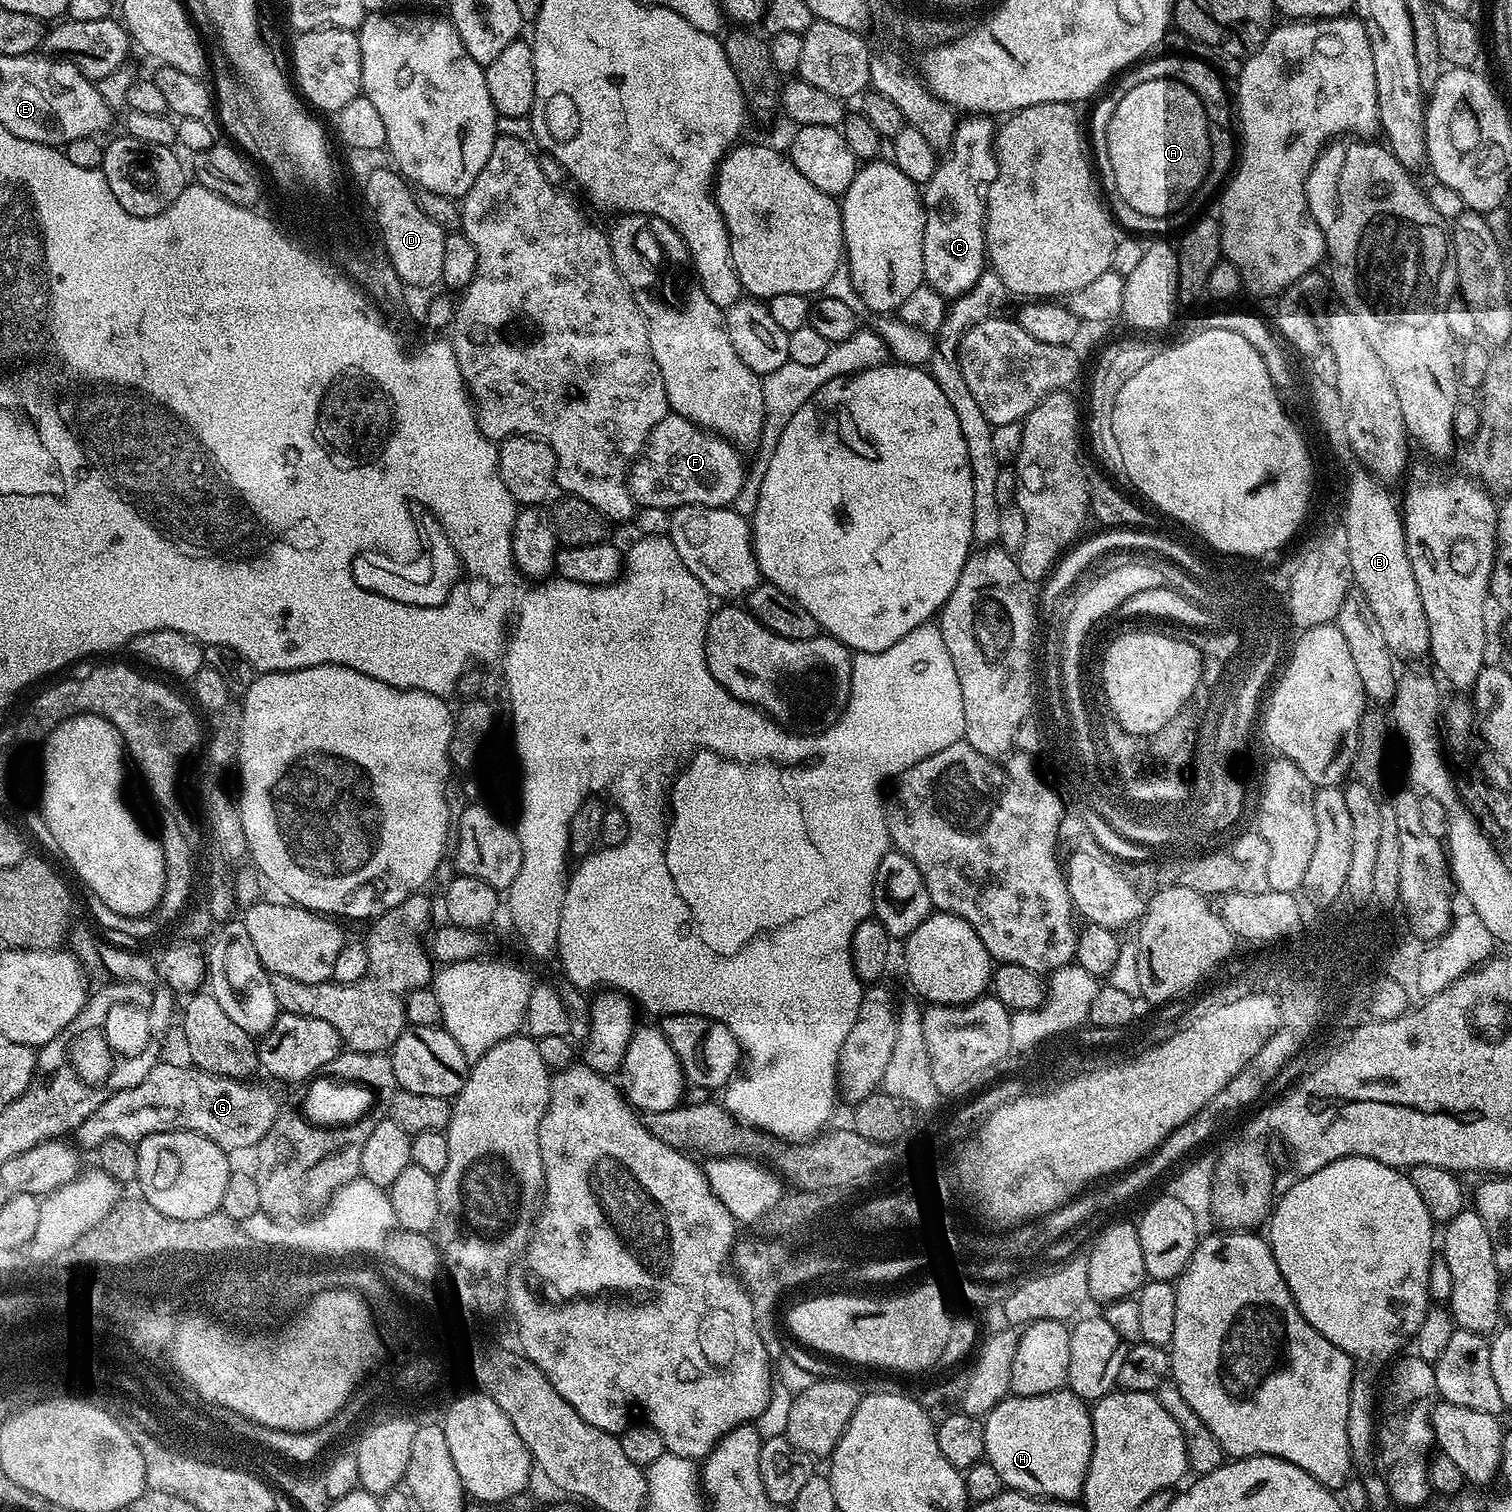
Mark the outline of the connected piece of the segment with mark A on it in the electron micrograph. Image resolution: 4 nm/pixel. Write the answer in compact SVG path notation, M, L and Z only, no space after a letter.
M1151 80L1134 86L1134 90L1118 102L1108 123L1110 166L1114 170L1118 194L1122 194L1126 206L1134 206L1138 214L1167 217L1173 215L1175 208L1182 207L1209 175L1208 125L1202 102L1198 102L1185 84L1176 80Z

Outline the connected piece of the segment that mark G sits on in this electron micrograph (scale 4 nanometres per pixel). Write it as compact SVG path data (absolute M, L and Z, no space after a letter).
M157 1062L138 1086L111 1093L109 1100L93 1107L92 1113L74 1129L81 1149L96 1150L111 1136L135 1146L150 1134L193 1132L235 1154L239 1148L255 1149L277 1118L275 1094L260 1084L252 1084L256 1082L211 1076L195 1066L183 1068L180 1064L164 1063Z

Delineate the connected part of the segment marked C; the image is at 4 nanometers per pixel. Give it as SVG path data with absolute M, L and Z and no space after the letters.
M968 114L957 123L948 156L939 161L928 183L923 185L924 241L922 262L924 284L943 298L966 294L986 271L984 246L984 205L986 185L996 177L994 141L997 125L993 117Z

